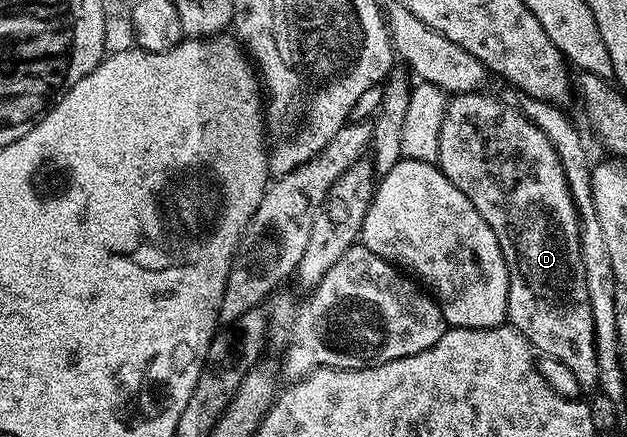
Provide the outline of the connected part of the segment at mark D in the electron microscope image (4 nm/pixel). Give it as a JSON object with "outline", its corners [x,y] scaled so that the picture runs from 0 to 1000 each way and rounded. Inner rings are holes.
{"outline":[[[777,206],[745,208],[735,217],[721,217],[715,229],[715,247],[705,277],[705,304],[699,314],[699,350],[702,352],[699,380],[705,398],[718,412],[762,478],[769,506],[788,524],[788,542],[794,542],[794,570],[801,570],[801,588],[807,597],[810,618],[810,728],[809,737],[823,748],[842,773],[842,783],[863,815],[876,812],[880,822],[888,822],[922,874],[931,886],[949,888],[957,872],[954,849],[954,817],[951,815],[951,773],[947,771],[947,716],[941,716],[941,670],[935,670],[935,625],[928,606],[928,579],[925,577],[925,499],[919,485],[915,460],[909,451],[909,432],[903,414],[903,396],[896,387],[896,368],[877,332],[871,304],[858,295],[837,268],[821,243],[809,245],[791,217],[777,217]]]}

